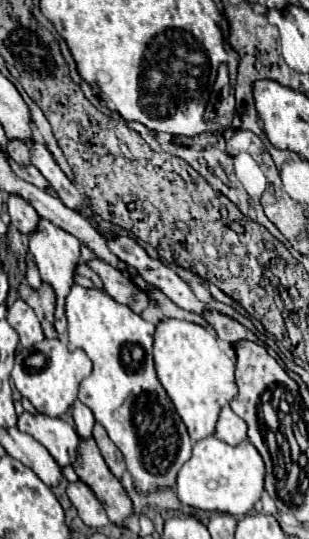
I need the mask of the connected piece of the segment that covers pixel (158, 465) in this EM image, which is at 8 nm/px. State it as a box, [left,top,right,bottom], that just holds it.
[65,285,193,495]

